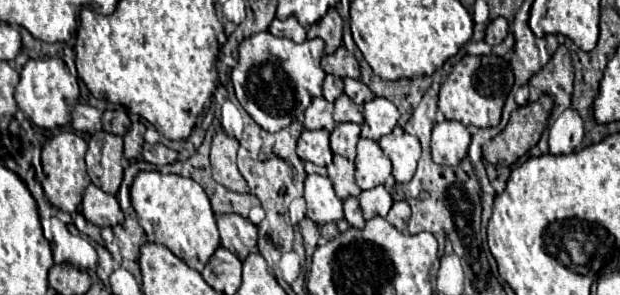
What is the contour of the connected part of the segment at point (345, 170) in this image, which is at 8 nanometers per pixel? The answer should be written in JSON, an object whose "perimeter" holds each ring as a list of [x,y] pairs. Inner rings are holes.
{"perimeter":[[[334,155],[329,177],[333,181],[334,190],[339,199],[357,197],[361,193],[361,189],[355,183],[354,173],[354,163],[340,155]]]}

